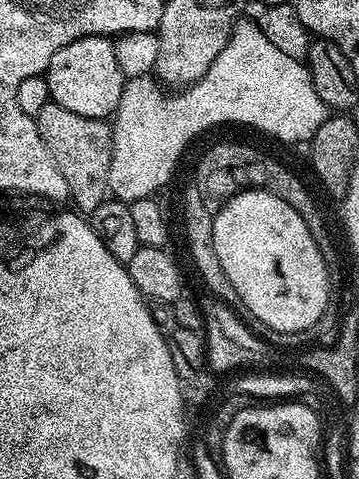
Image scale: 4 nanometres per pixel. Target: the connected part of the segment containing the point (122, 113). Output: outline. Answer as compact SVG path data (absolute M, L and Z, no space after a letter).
M240 20L235 28L231 31L231 38L225 43L225 47L217 55L217 59L213 59L213 63L209 67L209 71L201 80L196 81L194 85L184 88L180 97L166 97L164 86L160 84L154 76L130 78L123 86L123 94L121 95L121 103L115 109L113 114L113 124L111 125L111 138L113 139L113 147L111 148L111 162L109 163L109 179L107 187L110 196L116 201L133 202L137 199L145 199L146 197L155 197L158 189L162 185L167 185L171 181L171 172L175 169L175 164L179 161L179 156L183 153L183 148L194 139L198 133L203 133L206 129L211 129L214 125L223 125L226 121L236 121L239 125L252 125L255 129L260 129L263 133L268 133L271 137L276 137L279 143L289 143L289 127L297 127L297 113L301 113L301 101L303 103L321 103L321 95L317 95L317 91L313 87L313 79L303 61L293 59L289 55L285 55L279 48L273 47L273 43L269 43L269 39L265 39L265 35L259 29L258 24L254 20Z

